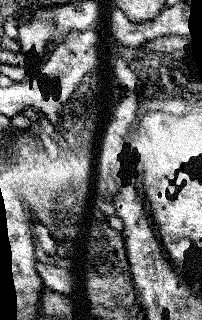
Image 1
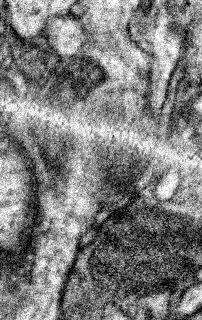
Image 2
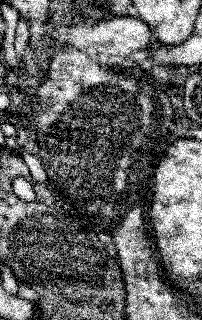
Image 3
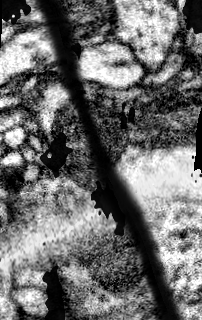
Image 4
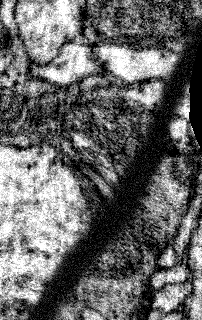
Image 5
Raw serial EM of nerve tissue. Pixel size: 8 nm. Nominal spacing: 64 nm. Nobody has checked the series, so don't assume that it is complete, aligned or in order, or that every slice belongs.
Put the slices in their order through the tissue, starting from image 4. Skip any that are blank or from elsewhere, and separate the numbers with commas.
4, 5, 1, 3, 2

